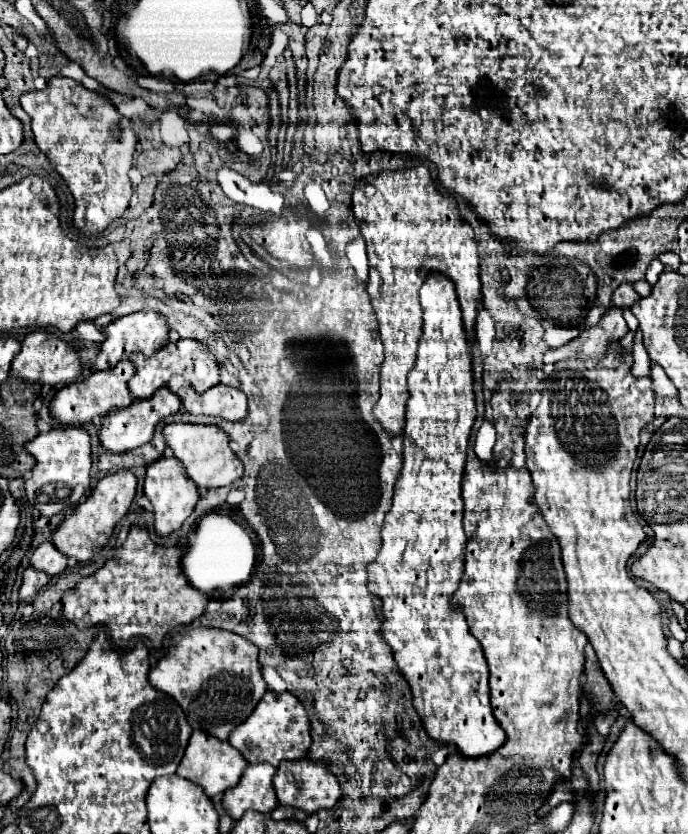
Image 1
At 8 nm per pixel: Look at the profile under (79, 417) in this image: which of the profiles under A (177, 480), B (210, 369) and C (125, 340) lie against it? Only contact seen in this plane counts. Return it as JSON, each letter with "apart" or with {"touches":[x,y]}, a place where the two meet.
{"A":"apart","B":{"touches":[132,377]},"C":{"touches":[119,360]}}

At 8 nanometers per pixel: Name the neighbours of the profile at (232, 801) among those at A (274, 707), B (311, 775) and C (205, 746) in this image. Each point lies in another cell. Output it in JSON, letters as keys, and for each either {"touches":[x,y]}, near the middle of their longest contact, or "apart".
{"A":{"touches":[263,763]},"B":{"touches":[274,787]},"C":{"touches":[238,781]}}

